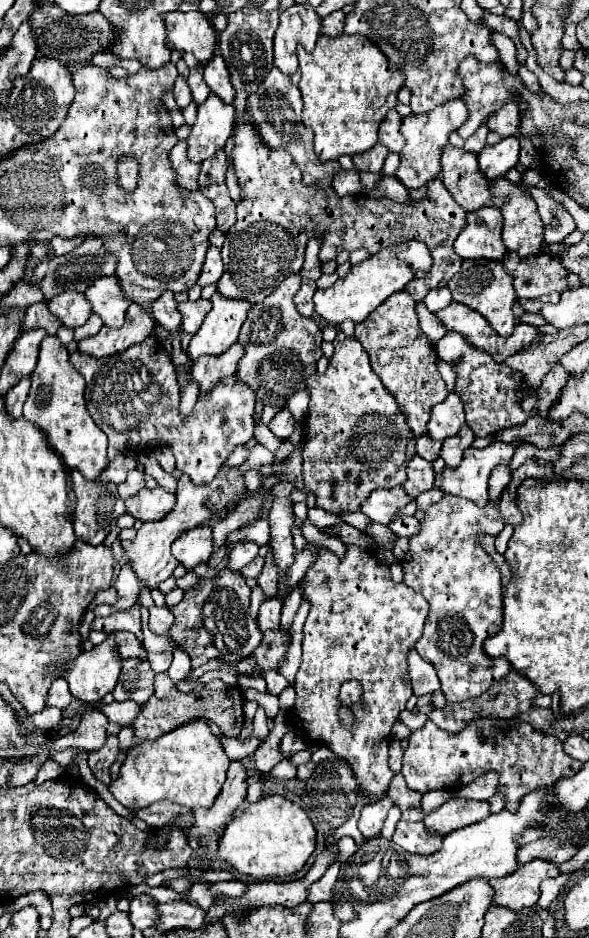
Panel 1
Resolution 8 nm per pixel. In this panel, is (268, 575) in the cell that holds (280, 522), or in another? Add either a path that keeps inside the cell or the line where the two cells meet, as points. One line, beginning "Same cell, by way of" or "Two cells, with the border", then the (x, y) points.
Two cells, with the border (270, 546), (273, 548), (274, 562), (277, 564), (278, 576), (280, 579)

